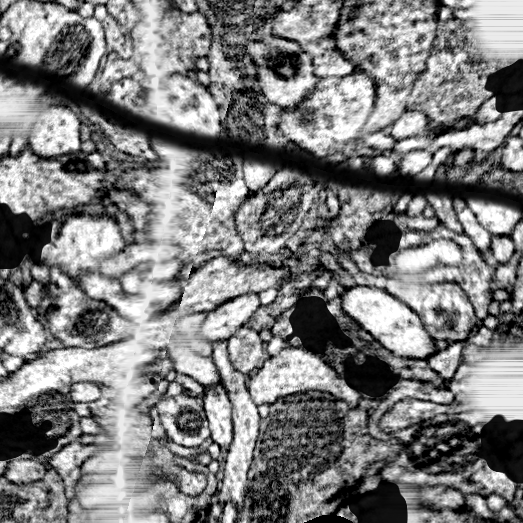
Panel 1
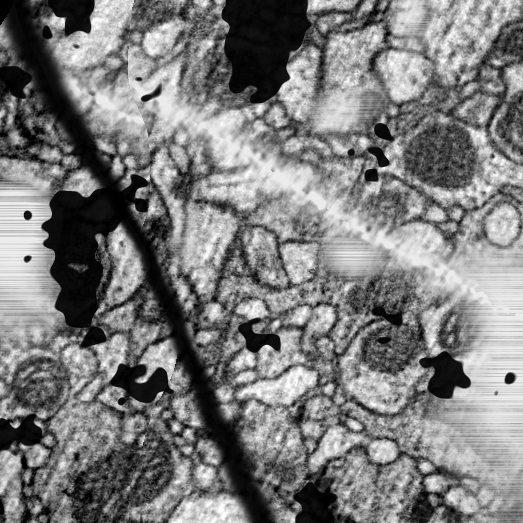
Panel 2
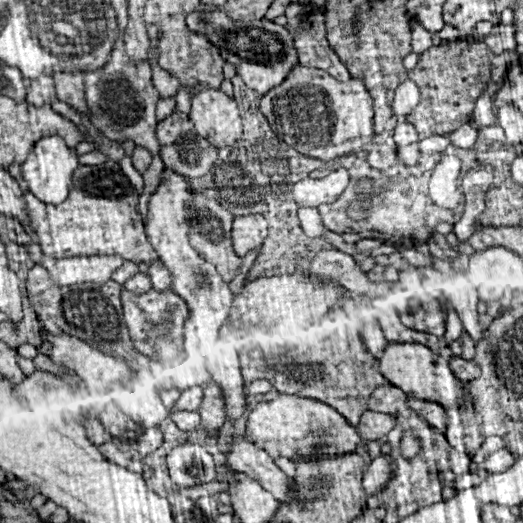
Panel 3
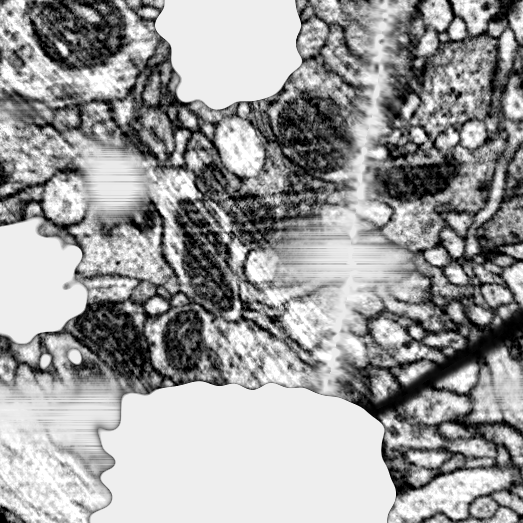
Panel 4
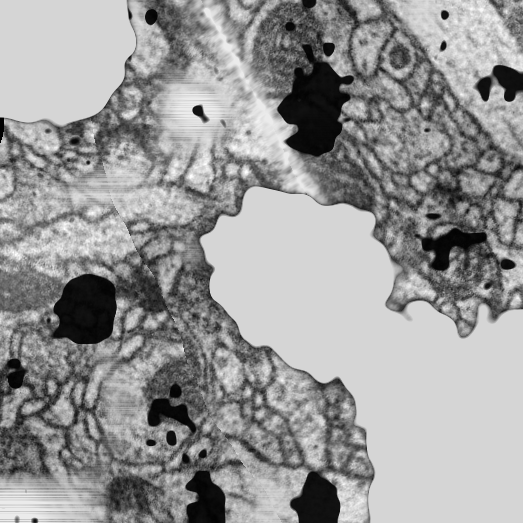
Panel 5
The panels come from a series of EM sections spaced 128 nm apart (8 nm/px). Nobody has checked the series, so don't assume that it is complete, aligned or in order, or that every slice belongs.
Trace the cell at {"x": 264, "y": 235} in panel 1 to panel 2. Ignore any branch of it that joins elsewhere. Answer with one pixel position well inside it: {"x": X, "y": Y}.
{"x": 261, "y": 259}

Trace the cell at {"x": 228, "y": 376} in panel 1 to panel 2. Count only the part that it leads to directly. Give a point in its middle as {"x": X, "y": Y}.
{"x": 43, "y": 177}

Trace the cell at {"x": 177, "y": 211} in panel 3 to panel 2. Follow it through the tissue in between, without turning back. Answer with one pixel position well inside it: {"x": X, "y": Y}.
{"x": 246, "y": 189}

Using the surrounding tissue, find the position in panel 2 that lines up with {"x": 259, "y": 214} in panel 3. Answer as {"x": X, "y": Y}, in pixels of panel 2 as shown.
{"x": 304, "y": 273}

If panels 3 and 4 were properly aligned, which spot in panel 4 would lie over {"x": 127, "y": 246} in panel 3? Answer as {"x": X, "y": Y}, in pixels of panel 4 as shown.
{"x": 145, "y": 260}

